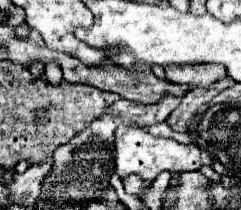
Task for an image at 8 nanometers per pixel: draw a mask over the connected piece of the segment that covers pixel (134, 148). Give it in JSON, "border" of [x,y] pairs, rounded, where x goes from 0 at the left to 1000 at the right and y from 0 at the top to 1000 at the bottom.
{"border":[[[490,605],[481,614],[481,824],[515,852],[531,833],[573,833],[589,862],[639,862],[656,824],[705,814],[705,824],[763,824],[763,814],[822,814],[846,786],[880,795],[888,748],[838,710],[830,690],[755,690],[722,662],[639,652],[606,614],[581,605]]]}

